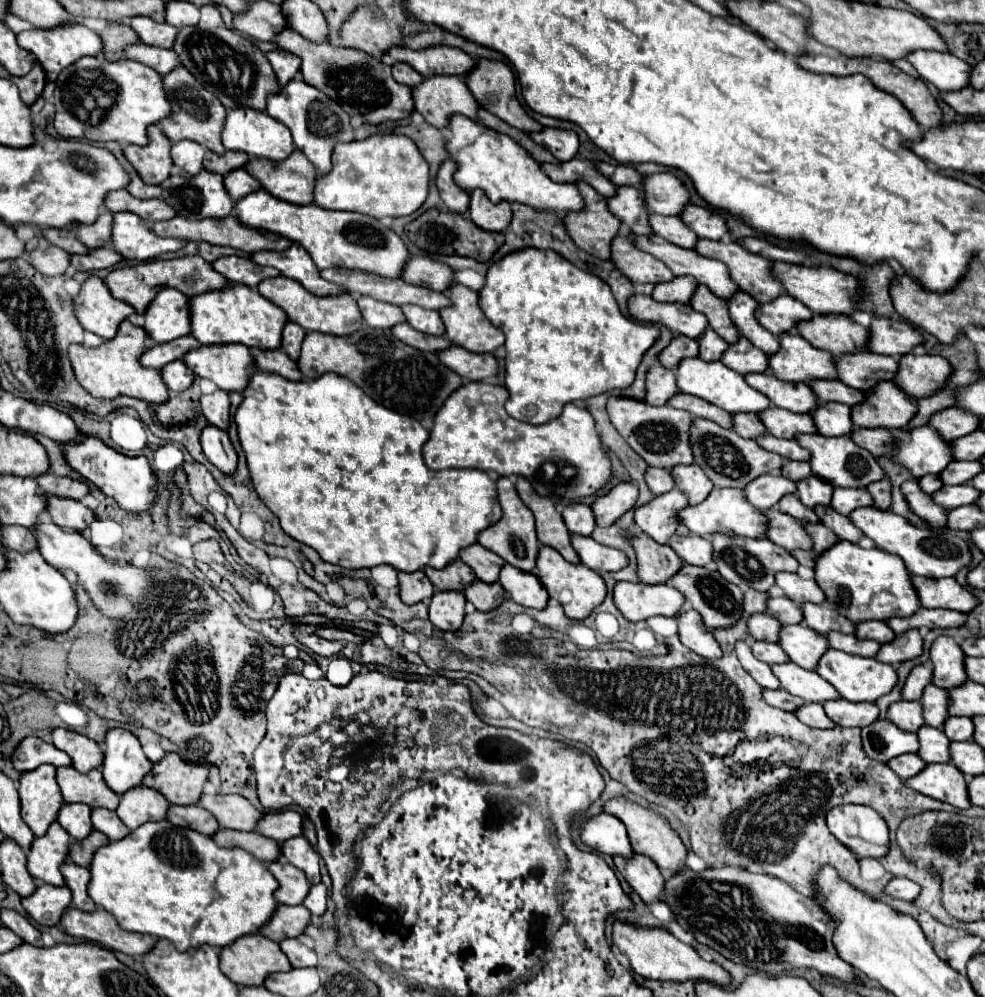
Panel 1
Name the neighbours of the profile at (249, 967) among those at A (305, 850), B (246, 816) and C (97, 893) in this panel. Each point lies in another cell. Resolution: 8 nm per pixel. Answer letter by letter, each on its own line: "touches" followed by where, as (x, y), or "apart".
A: apart
B: apart
C: touches (237, 938)

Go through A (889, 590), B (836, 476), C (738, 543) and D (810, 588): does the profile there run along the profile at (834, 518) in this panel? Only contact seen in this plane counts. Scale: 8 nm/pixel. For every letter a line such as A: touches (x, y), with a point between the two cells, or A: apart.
A: touches (848, 540)
B: apart
C: apart
D: apart

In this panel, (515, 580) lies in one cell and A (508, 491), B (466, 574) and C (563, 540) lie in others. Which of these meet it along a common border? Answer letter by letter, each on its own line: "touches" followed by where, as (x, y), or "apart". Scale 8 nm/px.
A: touches (518, 568)
B: apart
C: apart

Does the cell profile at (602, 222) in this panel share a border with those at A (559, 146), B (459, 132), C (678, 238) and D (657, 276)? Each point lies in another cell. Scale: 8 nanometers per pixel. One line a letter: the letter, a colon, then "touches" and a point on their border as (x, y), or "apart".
A: apart
B: touches (581, 198)
C: apart
D: touches (610, 244)

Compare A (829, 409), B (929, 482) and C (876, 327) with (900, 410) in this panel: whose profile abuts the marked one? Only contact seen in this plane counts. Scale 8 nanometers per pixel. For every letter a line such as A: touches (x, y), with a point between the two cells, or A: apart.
A: touches (850, 418)
B: apart
C: apart

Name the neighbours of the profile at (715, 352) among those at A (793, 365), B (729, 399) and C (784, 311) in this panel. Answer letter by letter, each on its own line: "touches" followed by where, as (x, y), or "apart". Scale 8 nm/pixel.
A: apart
B: touches (706, 360)
C: apart

